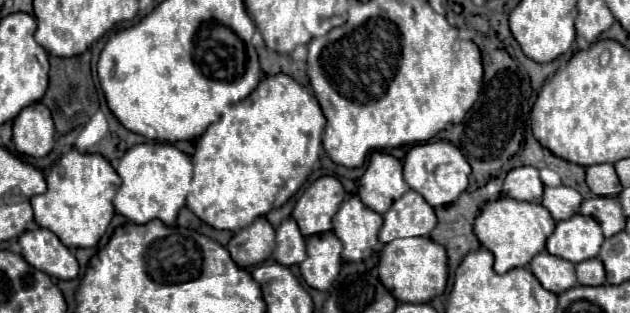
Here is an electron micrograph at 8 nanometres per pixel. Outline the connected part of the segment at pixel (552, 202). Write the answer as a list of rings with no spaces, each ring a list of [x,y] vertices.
[[[569,186],[545,188],[543,194],[543,206],[551,212],[555,220],[567,220],[573,214],[577,214],[581,202],[583,202],[581,194]]]

